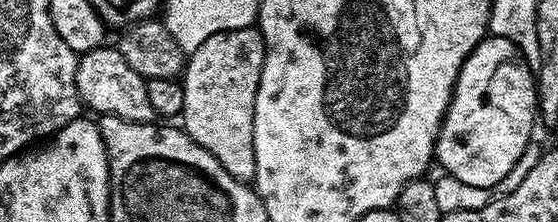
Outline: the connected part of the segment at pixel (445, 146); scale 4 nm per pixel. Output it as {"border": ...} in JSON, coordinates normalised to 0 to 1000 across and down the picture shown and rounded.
{"border":[[[875,158],[875,162],[871,162],[871,171],[866,185],[862,185],[862,194],[858,194],[855,203],[855,212],[849,216],[849,225],[846,225],[846,234],[842,234],[842,243],[839,248],[839,266],[832,284],[832,302],[824,302],[824,338],[821,342],[821,351],[817,356],[817,374],[814,378],[814,423],[810,428],[810,446],[806,450],[805,482],[799,486],[799,514],[796,518],[796,536],[792,541],[792,568],[789,572],[789,590],[785,595],[785,635],[778,653],[778,703],[781,712],[783,739],[787,739],[787,734],[792,739],[790,775],[794,784],[815,797],[817,806],[824,806],[824,824],[844,829],[849,842],[853,842],[855,851],[885,851],[896,824],[896,815],[910,788],[910,770],[918,770],[918,752],[925,752],[925,734],[932,716],[932,698],[939,698],[939,680],[953,644],[955,617],[950,617],[950,613],[953,613],[957,599],[957,545],[959,545],[959,563],[961,563],[961,532],[966,523],[964,392],[961,378],[959,315],[955,306],[952,306],[952,297],[948,311],[948,302],[943,297],[939,279],[935,279],[934,230],[928,225],[927,212],[921,207],[919,194],[914,189],[910,171],[912,171],[912,162],[907,162],[907,158]]]}

